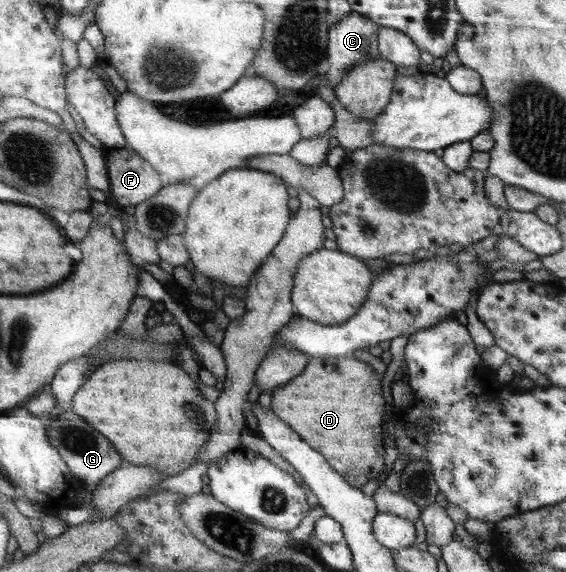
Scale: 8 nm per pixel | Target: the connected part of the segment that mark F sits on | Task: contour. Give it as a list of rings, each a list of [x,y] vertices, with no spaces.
[[[127,146],[106,151],[106,166],[112,200],[121,206],[145,203],[165,186],[154,166]]]

